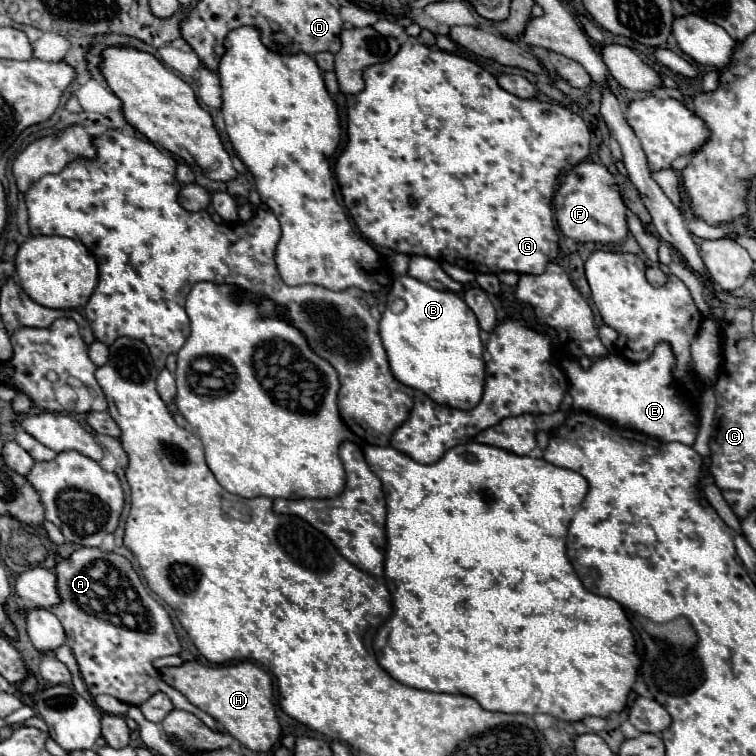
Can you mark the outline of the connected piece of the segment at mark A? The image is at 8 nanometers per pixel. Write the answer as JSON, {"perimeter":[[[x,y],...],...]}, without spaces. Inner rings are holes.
{"perimeter":[[[80,548],[56,566],[56,576],[62,602],[50,610],[64,626],[66,644],[72,648],[92,696],[108,694],[128,706],[142,706],[154,692],[164,692],[178,710],[198,710],[168,686],[152,664],[156,658],[180,654],[182,648],[168,612],[150,596],[124,556]]]}

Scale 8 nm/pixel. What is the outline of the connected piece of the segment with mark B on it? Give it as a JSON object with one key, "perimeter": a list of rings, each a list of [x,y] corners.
{"perimeter":[[[400,276],[390,284],[387,308],[391,310],[382,314],[380,338],[386,348],[394,378],[408,388],[424,392],[438,404],[446,404],[460,410],[472,410],[480,402],[484,390],[484,345],[480,340],[478,320],[474,312],[470,312],[462,296],[450,290],[434,290],[432,286],[412,276]]]}

